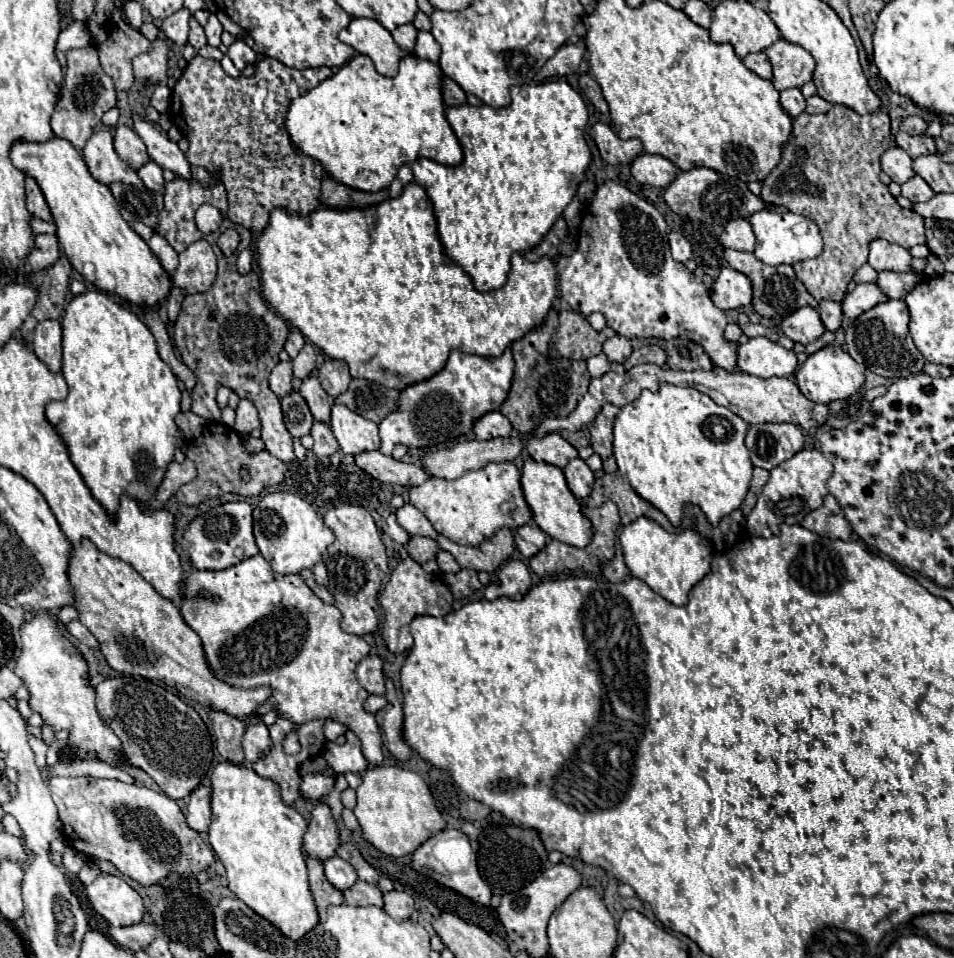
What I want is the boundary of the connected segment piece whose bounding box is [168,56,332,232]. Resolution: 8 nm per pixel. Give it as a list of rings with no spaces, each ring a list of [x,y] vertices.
[[[194,56],[188,62],[186,70],[182,72],[182,78],[176,82],[172,90],[172,104],[168,114],[190,142],[186,160],[192,166],[206,168],[208,172],[212,170],[222,172],[222,182],[226,186],[228,204],[230,204],[228,218],[234,224],[240,224],[248,230],[254,228],[260,232],[268,226],[268,212],[272,212],[272,208],[284,208],[284,212],[296,212],[296,216],[308,216],[312,208],[318,208],[320,180],[324,178],[324,170],[316,160],[298,156],[292,150],[288,134],[284,132],[284,116],[290,100],[306,92],[304,88],[300,88],[300,84],[320,84],[328,76],[332,76],[332,70],[326,66],[296,70],[272,58],[262,58],[256,64],[254,76],[250,78],[226,76],[218,60],[206,60],[202,56]]]

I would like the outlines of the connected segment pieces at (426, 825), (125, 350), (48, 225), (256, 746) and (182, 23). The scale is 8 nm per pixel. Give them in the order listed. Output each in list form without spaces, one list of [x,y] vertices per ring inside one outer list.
[[[372,766],[364,772],[362,784],[356,788],[356,796],[358,796],[358,804],[354,808],[354,814],[362,826],[362,836],[374,848],[378,848],[380,852],[384,852],[388,856],[398,858],[398,856],[412,854],[430,836],[434,836],[446,828],[446,820],[442,818],[442,814],[434,806],[434,800],[432,800],[432,794],[430,794],[426,782],[422,780],[420,774],[416,774],[412,770],[404,770],[400,766]]]
[[[88,290],[74,296],[66,306],[62,316],[62,348],[62,376],[70,388],[70,394],[66,400],[52,402],[52,410],[48,404],[46,418],[64,438],[72,462],[92,490],[94,498],[110,514],[116,514],[120,494],[130,494],[142,502],[148,502],[154,498],[166,466],[174,458],[180,436],[174,424],[174,416],[180,412],[178,380],[168,364],[158,356],[154,336],[134,312],[124,308],[106,292]]]
[[[40,218],[32,220],[32,232],[34,234],[54,234],[56,232],[56,224],[54,222],[44,222]]]
[[[264,722],[252,724],[246,728],[244,738],[242,738],[242,748],[246,754],[246,762],[256,762],[260,756],[264,756],[270,750],[272,742],[268,736],[268,726]]]
[[[182,8],[164,20],[160,30],[170,42],[174,42],[176,46],[184,46],[188,40],[188,18],[190,18],[190,10]]]

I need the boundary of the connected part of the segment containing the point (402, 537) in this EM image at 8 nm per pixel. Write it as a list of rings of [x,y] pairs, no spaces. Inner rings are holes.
[[[390,514],[388,516],[388,520],[386,520],[386,524],[388,524],[388,530],[386,530],[386,534],[394,540],[394,542],[398,542],[398,544],[406,544],[408,542],[408,532],[396,522],[396,516],[394,514]]]

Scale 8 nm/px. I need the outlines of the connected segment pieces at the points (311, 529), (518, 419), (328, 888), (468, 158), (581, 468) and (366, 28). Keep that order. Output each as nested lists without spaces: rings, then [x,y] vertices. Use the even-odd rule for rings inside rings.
[[[272,492],[258,502],[254,508],[254,536],[260,554],[270,562],[276,574],[298,574],[304,568],[312,568],[328,544],[334,542],[334,532],[322,522],[322,516],[292,492]]]
[[[552,310],[544,322],[542,328],[536,328],[528,332],[522,340],[512,344],[512,354],[516,362],[514,370],[514,382],[508,398],[504,400],[500,412],[510,420],[512,428],[518,434],[530,434],[538,428],[540,420],[546,418],[566,418],[576,404],[582,400],[584,392],[588,390],[590,384],[590,374],[586,370],[586,362],[570,362],[570,360],[556,360],[554,364],[548,364],[546,360],[546,350],[550,336],[554,334],[558,326],[558,314]]]
[[[306,856],[308,864],[308,878],[310,878],[310,890],[318,906],[320,920],[326,916],[326,906],[330,904],[340,904],[342,902],[342,892],[338,888],[332,888],[332,884],[324,876],[324,866],[322,860],[316,860],[312,856]]]
[[[566,80],[512,86],[510,94],[512,102],[504,108],[490,108],[484,104],[446,108],[446,118],[464,150],[462,164],[444,166],[434,160],[412,162],[414,182],[426,190],[434,204],[438,234],[448,258],[470,274],[478,292],[498,290],[506,284],[510,256],[534,248],[544,238],[570,204],[590,164],[590,150],[584,140],[588,110],[582,96]]]
[[[574,458],[566,464],[566,468],[562,470],[564,476],[566,476],[566,484],[570,488],[570,492],[576,496],[576,498],[586,498],[590,494],[590,488],[594,484],[594,474],[592,470],[586,466],[584,460],[580,458]]]
[[[354,18],[338,38],[356,52],[370,56],[376,72],[382,76],[396,76],[402,50],[392,40],[390,32],[372,18]]]

